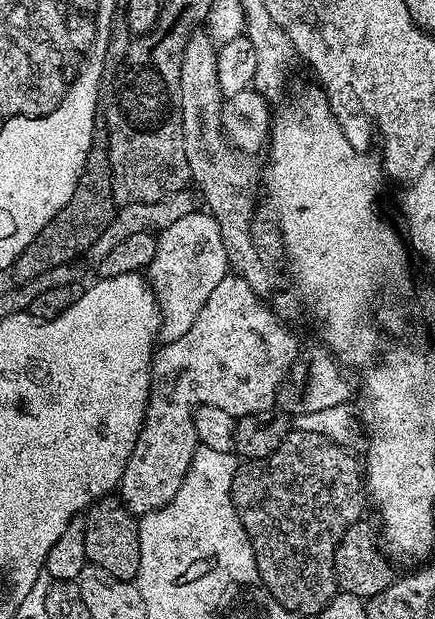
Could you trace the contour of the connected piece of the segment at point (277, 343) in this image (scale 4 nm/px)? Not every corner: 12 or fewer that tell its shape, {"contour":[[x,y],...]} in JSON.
{"contour":[[245,278],[151,362],[119,479],[142,518],[177,494],[196,408],[276,407],[300,355]]}

